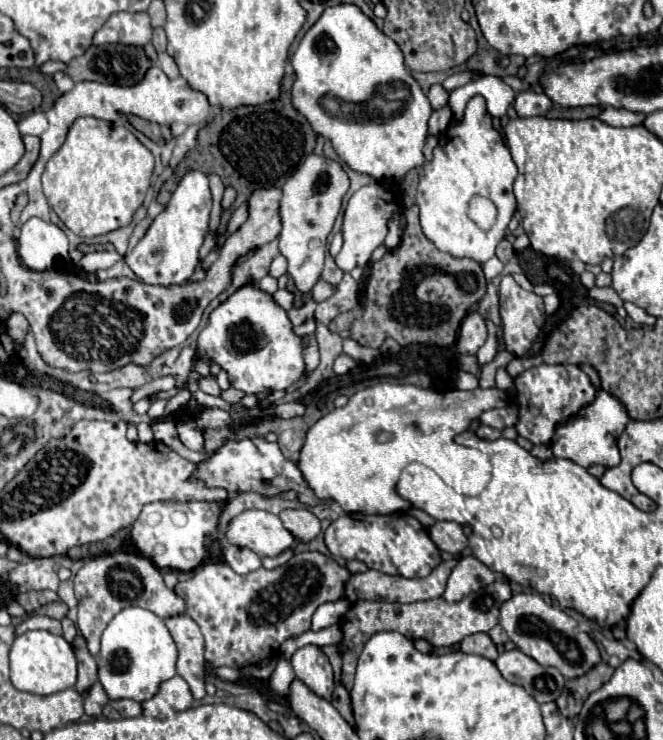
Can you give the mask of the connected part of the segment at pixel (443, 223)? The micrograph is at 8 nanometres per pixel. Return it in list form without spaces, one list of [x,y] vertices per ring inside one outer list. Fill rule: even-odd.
[[[474,96],[466,106],[464,120],[448,126],[444,138],[440,138],[434,150],[432,162],[426,162],[420,168],[416,202],[420,206],[420,224],[426,238],[450,256],[466,256],[480,264],[488,262],[494,256],[496,244],[504,238],[508,222],[516,210],[516,200],[512,194],[516,174],[518,170],[512,162],[508,146],[502,142],[500,132],[492,128],[492,118],[486,112],[484,98]],[[474,196],[488,198],[496,206],[496,222],[488,230],[482,230],[468,216]]]

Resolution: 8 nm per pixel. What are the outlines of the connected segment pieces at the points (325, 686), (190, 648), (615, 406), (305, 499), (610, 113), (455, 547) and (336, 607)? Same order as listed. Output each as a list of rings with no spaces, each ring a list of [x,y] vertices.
[[[304,646],[290,658],[296,678],[302,680],[314,694],[332,700],[334,672],[330,660],[318,646]]]
[[[182,614],[174,618],[164,620],[176,646],[178,646],[178,662],[176,672],[182,676],[196,700],[202,700],[206,696],[204,690],[204,678],[206,678],[206,662],[204,662],[204,638],[198,628],[198,624]]]
[[[598,390],[594,400],[588,406],[580,408],[574,416],[570,416],[566,422],[560,422],[556,426],[550,448],[556,458],[568,458],[584,468],[590,468],[592,464],[602,464],[606,468],[618,466],[620,452],[616,448],[616,436],[624,432],[628,420],[630,420],[630,416],[624,410],[624,404],[618,398],[614,398],[612,394]]]
[[[262,436],[244,438],[244,440],[228,440],[208,460],[202,460],[196,464],[196,470],[192,472],[190,480],[200,480],[208,488],[224,488],[228,492],[238,492],[238,494],[256,492],[264,498],[274,498],[284,492],[294,490],[298,500],[306,506],[328,504],[328,500],[316,498],[316,494],[310,490],[310,486],[304,482],[304,476],[302,476],[298,464],[290,462],[280,452],[276,442],[268,442]]]
[[[602,108],[600,114],[598,114],[598,120],[610,124],[610,126],[636,126],[636,124],[642,124],[644,120],[644,114],[634,114],[634,112],[628,112],[628,110],[616,110],[616,108]]]
[[[436,522],[428,532],[430,532],[432,542],[442,552],[458,554],[468,546],[466,534],[462,532],[462,526],[456,522]]]
[[[338,600],[338,602],[326,602],[322,606],[318,606],[318,610],[312,616],[312,630],[318,632],[322,628],[328,628],[330,624],[338,622],[338,614],[336,612],[346,612],[350,608],[348,600]]]

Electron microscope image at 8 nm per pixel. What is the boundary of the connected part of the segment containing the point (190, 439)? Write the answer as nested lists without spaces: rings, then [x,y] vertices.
[[[190,420],[190,422],[178,422],[178,424],[176,424],[176,432],[178,432],[178,440],[180,440],[186,448],[196,450],[196,452],[202,450],[202,444],[204,444],[202,430],[196,426],[194,420]]]

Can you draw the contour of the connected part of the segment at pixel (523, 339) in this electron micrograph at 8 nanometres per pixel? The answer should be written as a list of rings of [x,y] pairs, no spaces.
[[[504,276],[500,282],[500,318],[502,318],[502,338],[504,346],[512,356],[526,356],[534,342],[542,336],[542,326],[546,322],[546,312],[544,312],[544,300],[542,296],[522,290],[512,276]]]

